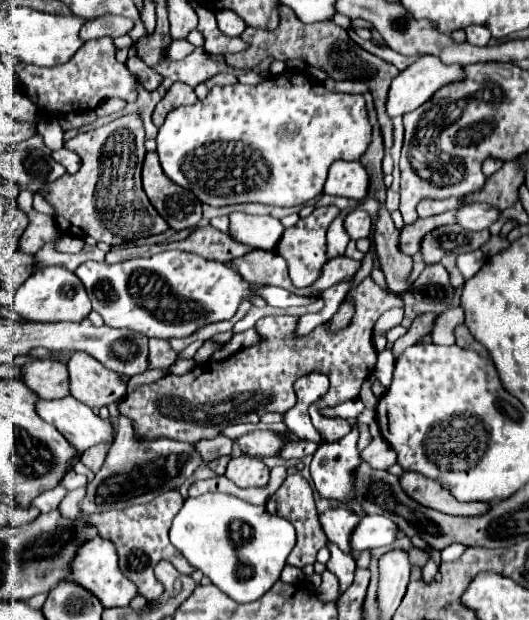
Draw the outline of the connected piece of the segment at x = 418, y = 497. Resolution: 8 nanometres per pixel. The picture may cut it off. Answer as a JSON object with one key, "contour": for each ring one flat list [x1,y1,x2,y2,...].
{"contour":[[404,471,398,479,400,479,400,487,404,489,404,493,408,497,412,497,416,503,430,507,430,509,436,509,440,513,472,515,474,517,474,515,488,511,488,505,484,505,484,503,460,503,438,481,428,479,420,473]]}

